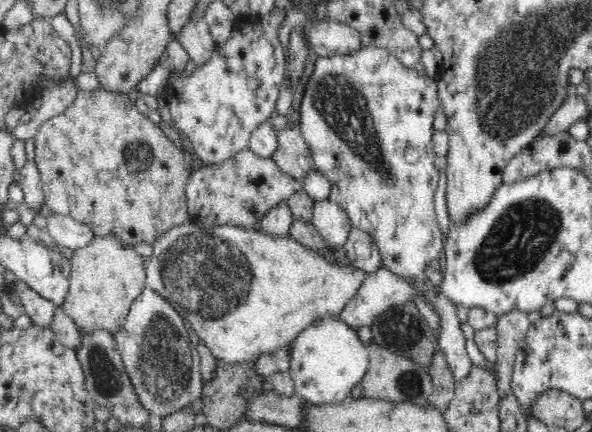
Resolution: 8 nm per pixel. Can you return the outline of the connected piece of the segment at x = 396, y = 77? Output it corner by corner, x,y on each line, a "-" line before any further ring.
365,46
361,47
361,51
355,51
355,53
352,54
333,54
331,56
317,58
313,72
305,85
305,91
302,93
302,97
303,99
301,99
300,106
300,130
306,144
309,146
309,151
313,158
314,169
319,173
322,173
324,177
329,180
331,189
328,198
336,201
339,204
339,207
342,207
342,209
345,210
345,213
349,216
350,222
352,223
352,227
361,229
361,231
365,231
367,235
373,237
373,241
377,244
381,255
382,263
384,264
383,267
397,274
397,276
408,278
409,283
415,284
418,293
428,293
421,294
420,297
423,297
423,300
427,300
429,304
433,304
435,310
439,312
439,339
437,339
436,346
445,354
445,359
447,360
447,364
449,364
449,369
454,376
454,380
465,379
465,377
469,375
473,363
465,348
465,345
467,345
465,341
467,341
467,339
463,336
463,332
461,331
462,326
459,322
457,311
455,310
456,304
441,294
440,291
438,291
438,287
431,284
431,281
428,280
425,275
425,267
438,259
437,255
441,253
444,247
444,243
441,242
441,239
443,239
441,228
439,228
439,224
437,223
433,205
433,197
435,197
435,190
437,190
439,176
441,175
441,173
439,173
439,166
442,165
440,163
442,160
435,154
435,150
433,150
431,143
432,135
434,134
433,117
435,117
435,113
437,113
437,110
440,107
435,78
419,75
415,68
405,67
395,55
385,49

